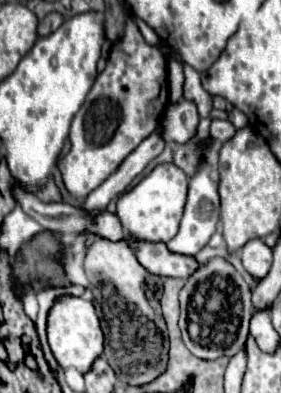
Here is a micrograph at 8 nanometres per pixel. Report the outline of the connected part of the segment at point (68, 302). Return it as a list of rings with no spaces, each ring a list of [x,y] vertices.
[[[74,296],[60,298],[48,314],[48,344],[62,368],[76,368],[80,374],[92,370],[92,362],[104,352],[104,334],[92,302]]]

